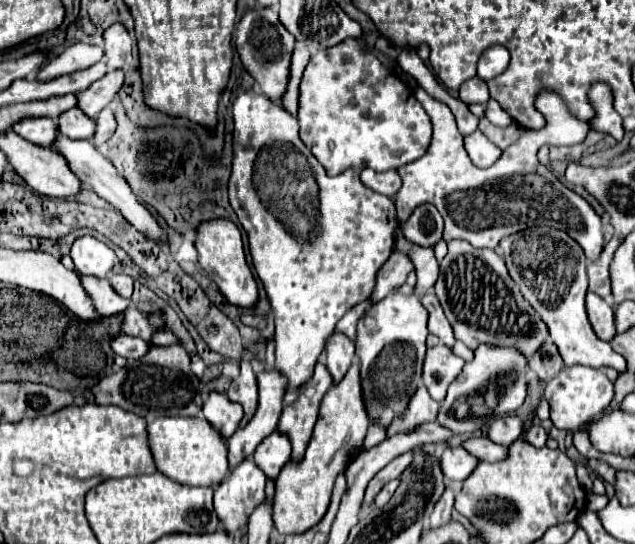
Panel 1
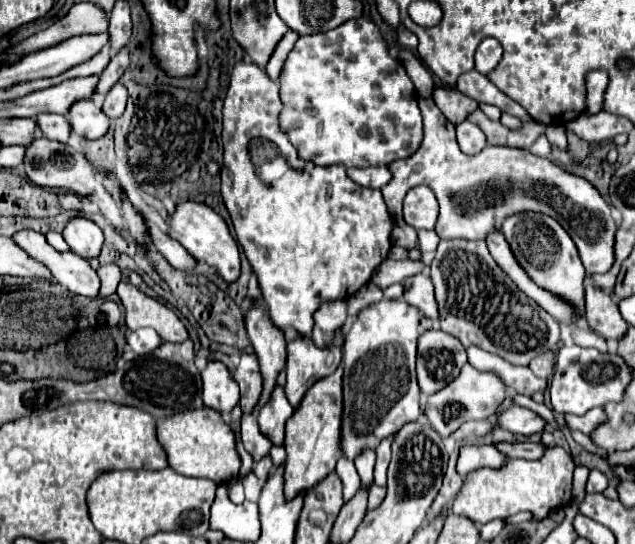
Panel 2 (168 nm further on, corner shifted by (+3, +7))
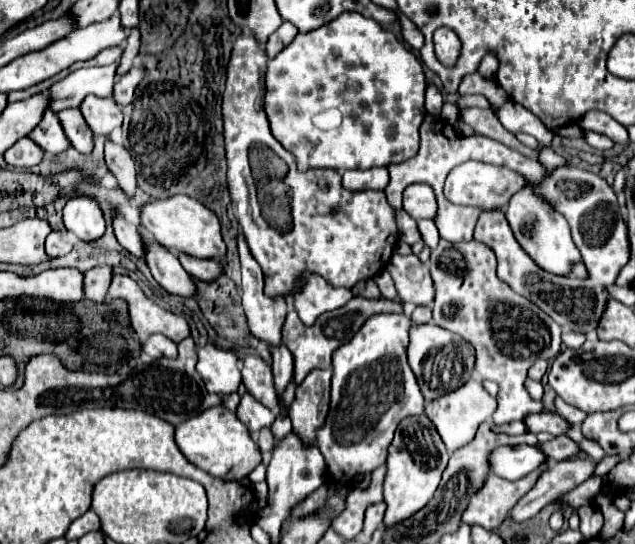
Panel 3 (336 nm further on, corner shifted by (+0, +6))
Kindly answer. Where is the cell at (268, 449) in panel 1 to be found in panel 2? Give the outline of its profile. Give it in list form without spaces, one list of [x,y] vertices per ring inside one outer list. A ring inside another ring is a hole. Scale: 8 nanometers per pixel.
[[[275,386],[267,404],[263,404],[263,408],[259,410],[259,426],[263,430],[263,434],[267,434],[271,438],[273,444],[283,444],[283,432],[285,432],[285,422],[287,416],[291,416],[291,412],[295,412],[295,408],[291,408],[283,386]]]

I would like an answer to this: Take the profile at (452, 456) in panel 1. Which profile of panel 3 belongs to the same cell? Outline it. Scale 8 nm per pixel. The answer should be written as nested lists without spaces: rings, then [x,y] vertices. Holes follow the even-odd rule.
[[[500,445],[490,453],[490,467],[502,479],[516,481],[534,471],[546,457],[530,445]]]

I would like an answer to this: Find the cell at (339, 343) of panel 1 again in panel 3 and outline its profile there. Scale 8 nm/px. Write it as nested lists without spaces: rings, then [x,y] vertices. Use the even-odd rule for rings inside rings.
[[[308,275],[304,289],[294,295],[294,307],[304,325],[314,325],[322,313],[344,307],[352,297],[350,289],[332,287],[320,277]]]

